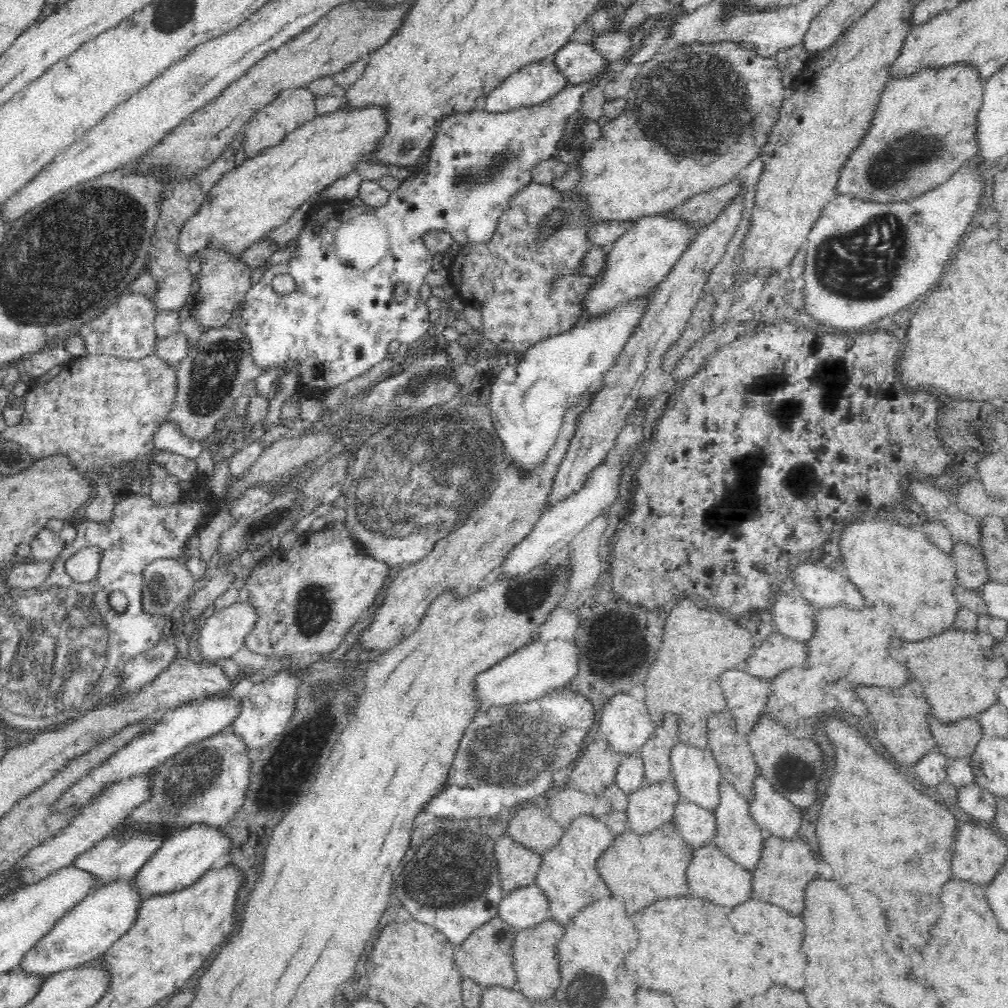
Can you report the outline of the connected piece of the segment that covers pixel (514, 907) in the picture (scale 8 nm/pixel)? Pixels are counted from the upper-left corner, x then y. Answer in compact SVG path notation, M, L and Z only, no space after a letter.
M535 884L504 893L497 906L499 918L517 929L534 927L548 918L549 904Z

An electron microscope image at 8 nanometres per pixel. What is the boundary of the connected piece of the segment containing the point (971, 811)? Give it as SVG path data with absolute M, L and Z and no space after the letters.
M978 782L959 786L956 794L958 807L971 819L985 820L992 823L995 813L995 795L986 791Z

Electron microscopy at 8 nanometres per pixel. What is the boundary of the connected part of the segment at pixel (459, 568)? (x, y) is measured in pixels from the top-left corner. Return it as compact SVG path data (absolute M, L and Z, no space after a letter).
M592 393L584 396L578 406L570 408L564 418L554 446L548 451L542 466L531 476L522 476L511 464L500 472L497 486L489 500L484 501L460 528L434 543L431 552L417 563L403 565L386 586L386 594L382 604L378 606L372 624L368 624L358 636L358 646L372 656L380 656L378 652L386 652L394 648L404 637L410 636L422 620L428 607L440 595L449 592L455 600L462 600L485 585L492 575L492 570L508 556L508 552L520 542L539 520L544 512L545 501L548 500L550 487L558 464L563 459L569 440L577 425L577 416L589 403Z

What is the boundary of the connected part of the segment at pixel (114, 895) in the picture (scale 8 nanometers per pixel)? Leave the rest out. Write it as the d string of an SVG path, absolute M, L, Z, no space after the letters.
M118 880L92 889L26 951L17 969L24 975L48 979L56 974L98 962L110 946L131 927L141 902L142 898L135 892L132 880Z

